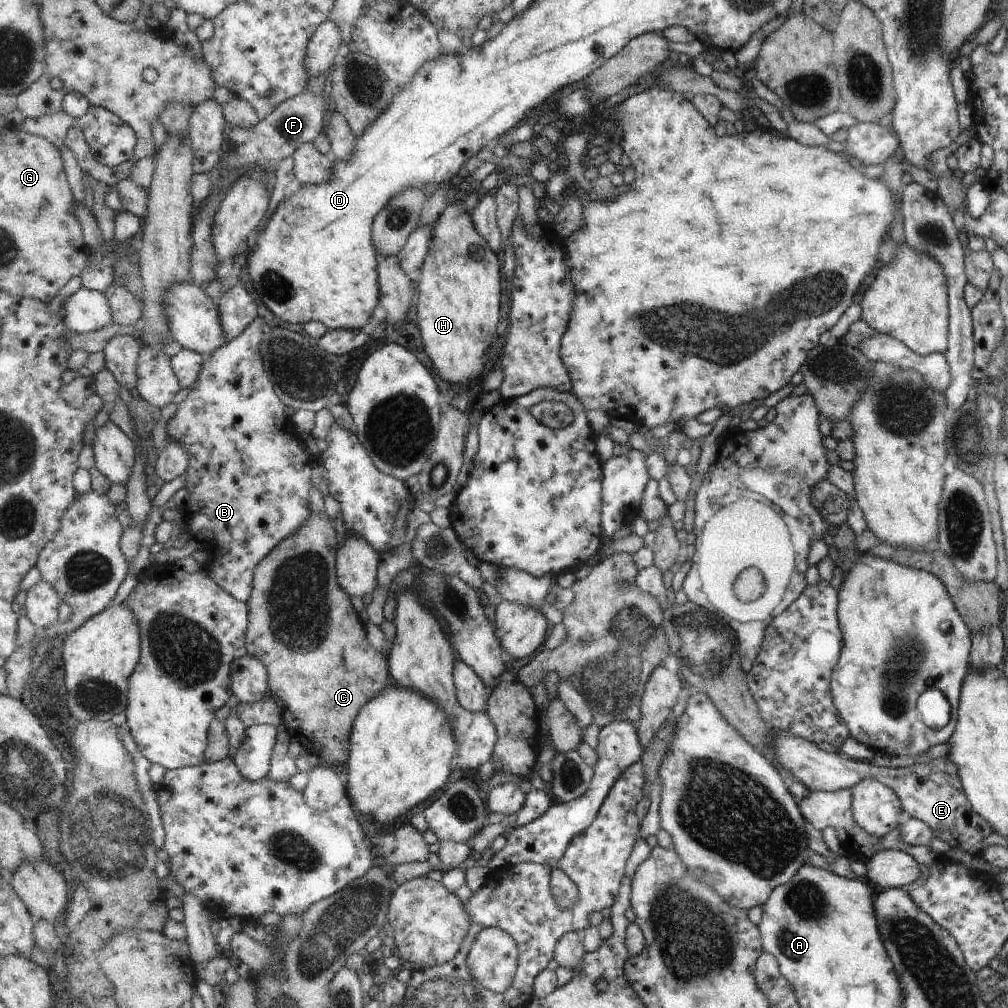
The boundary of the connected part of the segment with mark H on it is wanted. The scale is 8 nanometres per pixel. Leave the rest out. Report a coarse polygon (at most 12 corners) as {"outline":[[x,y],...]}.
{"outline":[[461,203],[433,226],[415,308],[443,381],[483,380],[499,256]]}

